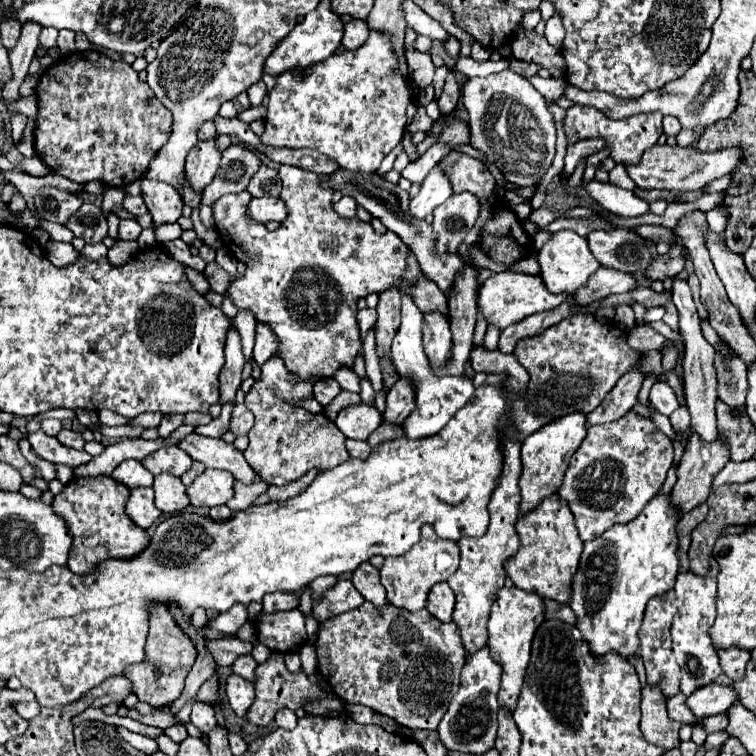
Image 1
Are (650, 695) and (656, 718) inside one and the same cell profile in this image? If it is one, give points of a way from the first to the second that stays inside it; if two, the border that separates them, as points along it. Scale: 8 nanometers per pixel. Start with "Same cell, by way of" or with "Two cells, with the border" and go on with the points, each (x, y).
Same cell, by way of (652, 707)

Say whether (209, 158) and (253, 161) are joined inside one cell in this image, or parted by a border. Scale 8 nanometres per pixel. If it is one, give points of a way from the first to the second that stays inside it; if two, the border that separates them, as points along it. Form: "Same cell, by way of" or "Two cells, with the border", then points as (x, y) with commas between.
Two cells, with the border (201, 193), (207, 187), (207, 184), (210, 184), (213, 181), (213, 178), (215, 177), (217, 170), (219, 169), (219, 164), (222, 158), (222, 152)

